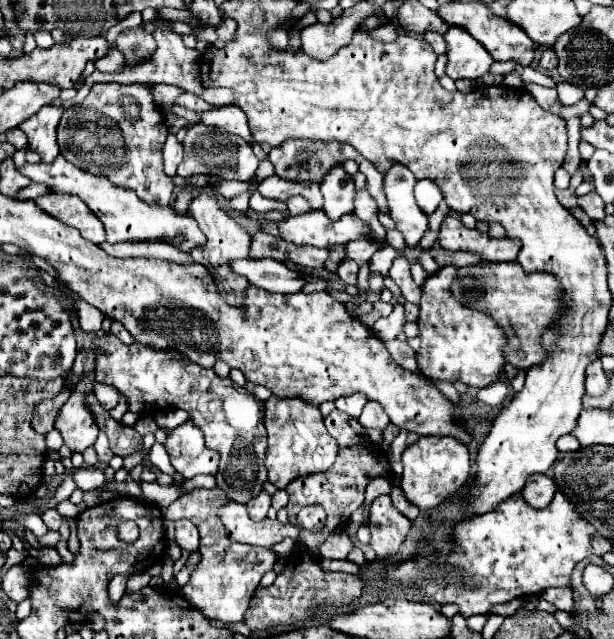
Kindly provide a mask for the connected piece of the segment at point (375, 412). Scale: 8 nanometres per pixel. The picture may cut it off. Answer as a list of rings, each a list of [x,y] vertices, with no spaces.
[[[369,401],[359,417],[359,423],[365,429],[379,429],[383,431],[389,425],[389,417],[385,417],[385,411],[381,409],[381,405],[377,405],[375,401]]]

